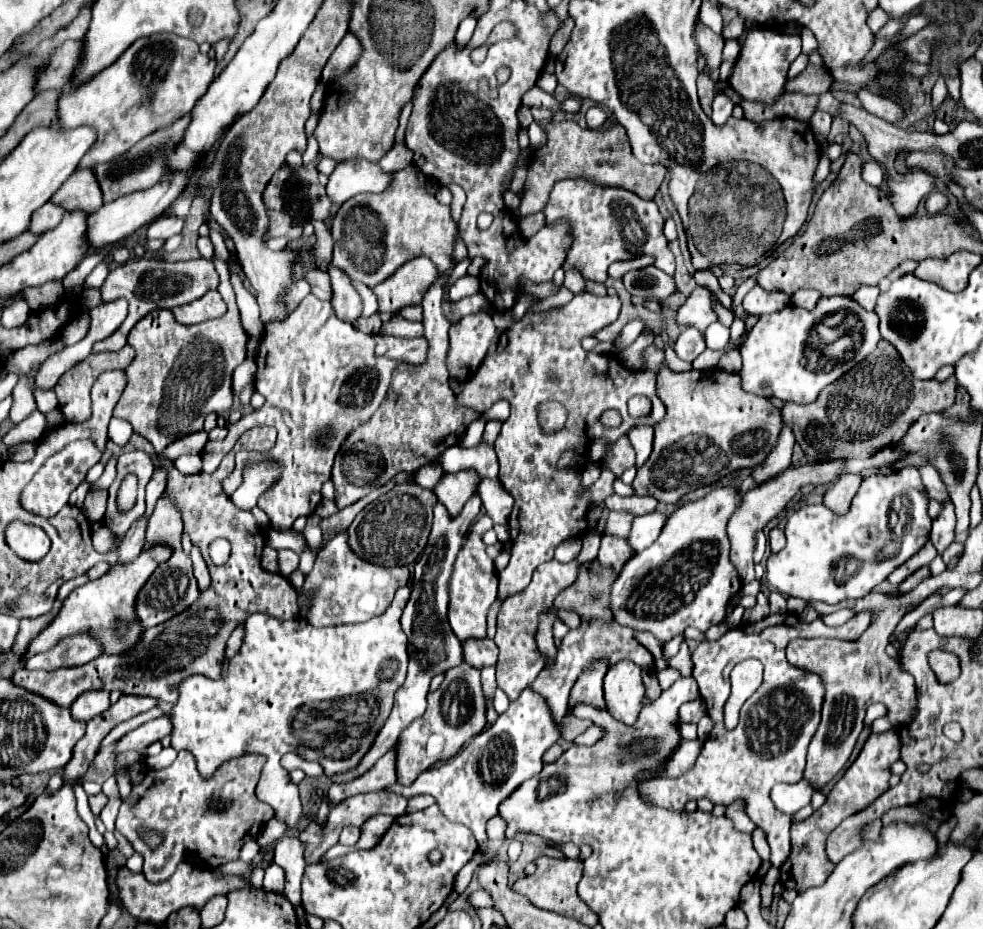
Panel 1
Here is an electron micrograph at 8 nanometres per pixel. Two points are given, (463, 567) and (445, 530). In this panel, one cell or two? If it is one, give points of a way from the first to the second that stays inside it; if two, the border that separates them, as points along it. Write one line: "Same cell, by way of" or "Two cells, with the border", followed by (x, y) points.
Two cells, with the border (462, 642), (458, 640), (454, 631), (450, 628), (450, 623), (447, 619), (449, 581), (456, 556), (464, 545), (473, 521), (482, 512)

